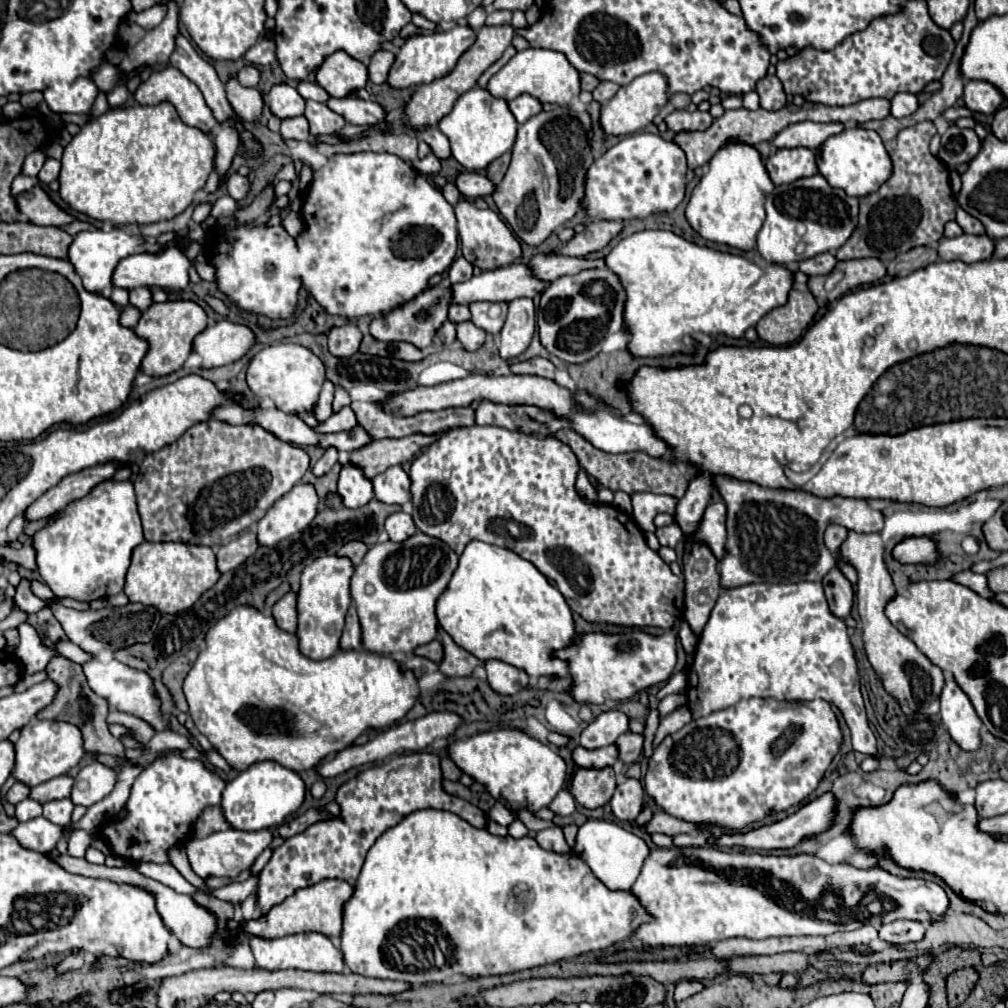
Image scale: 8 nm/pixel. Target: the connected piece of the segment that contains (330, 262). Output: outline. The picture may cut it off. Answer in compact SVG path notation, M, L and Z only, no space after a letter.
M355 152L355 154L335 154L329 158L327 166L313 170L313 180L309 188L303 192L303 206L301 206L301 218L303 218L303 230L297 234L295 242L299 248L301 258L305 258L303 268L299 272L303 288L309 292L313 300L327 312L327 314L337 314L347 320L357 320L361 316L377 316L377 314L387 314L405 302L413 300L419 292L423 292L429 284L429 278L435 274L441 274L447 270L457 254L457 222L455 222L455 212L451 204L445 200L441 190L435 190L427 178L411 168L405 160L401 160L395 154L377 154L377 152Z

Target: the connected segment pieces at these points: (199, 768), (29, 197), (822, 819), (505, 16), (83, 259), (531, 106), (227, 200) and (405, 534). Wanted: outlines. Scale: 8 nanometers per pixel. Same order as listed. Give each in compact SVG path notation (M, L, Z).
M173 750L167 758L161 758L153 762L149 768L145 768L139 778L135 780L131 788L131 798L127 802L127 818L109 822L115 832L105 832L105 826L101 828L101 836L105 836L111 844L111 850L115 856L121 856L131 862L167 862L167 850L173 844L185 844L191 838L191 822L201 814L203 808L219 804L221 792L225 788L225 782L209 772L201 760L185 760L181 758L179 750Z
M35 186L35 188L19 194L17 202L19 202L19 212L33 224L67 226L75 220L71 214L67 214L63 208L59 208L41 186Z
M831 792L817 796L815 800L807 802L805 806L801 806L797 812L789 814L787 818L773 822L773 824L765 824L759 828L751 828L751 830L743 830L743 832L725 832L723 836L715 838L717 846L747 846L747 848L755 848L755 850L775 850L775 848L793 848L797 842L801 842L807 836L819 834L823 830L827 830L831 826L831 818L835 812L835 798Z
M493 10L487 14L487 26L505 26L511 24L511 12L503 12L503 10Z
M113 228L111 232L103 232L103 230L85 230L85 232L79 232L71 246L69 246L69 260L75 268L75 272L81 276L83 280L83 286L89 290L89 292L97 292L97 294L103 294L103 290L109 286L111 288L111 270L117 266L117 262L129 254L135 254L135 252L159 252L161 248L165 246L159 246L159 244L151 244L151 242L145 242L141 236L131 236L127 234L125 230L121 228Z
M521 94L521 96L517 96L515 100L509 102L509 110L513 112L515 120L519 124L523 124L525 120L529 120L531 116L535 116L535 114L541 112L541 102L535 100L535 98L531 98L529 94Z
M224 195L214 203L211 216L216 219L225 218L232 215L236 209L237 202L229 195Z
M403 510L395 512L387 518L385 530L387 530L387 534L393 542L403 542L403 540L407 540L409 536L413 536L417 532L417 528L413 524L413 518Z

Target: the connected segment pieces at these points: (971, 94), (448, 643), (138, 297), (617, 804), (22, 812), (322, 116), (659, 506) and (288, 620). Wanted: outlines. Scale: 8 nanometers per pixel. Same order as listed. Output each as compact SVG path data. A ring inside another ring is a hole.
M967 80L965 82L965 92L963 92L963 100L965 106L973 112L981 112L981 114L993 114L999 104L1003 102L1001 92L991 86L989 82L981 82L981 80Z
M443 634L443 648L445 648L445 656L443 662L439 664L439 670L445 676L471 676L473 670L483 664L467 650L455 646L455 642L447 634Z
M145 286L131 290L131 292L129 292L129 302L131 302L131 306L135 306L137 310L145 312L145 310L147 310L147 308L153 304L151 290L149 290L149 288L145 288Z
M625 778L623 782L617 784L615 794L611 798L611 810L615 814L617 820L635 820L637 814L643 808L643 800L645 800L645 790L643 784L635 778Z
M27 798L27 800L23 800L23 802L17 804L15 816L17 816L21 822L39 818L39 816L41 816L41 804L39 804L37 800L33 800L33 798Z
M307 100L305 118L309 120L313 136L329 136L329 134L339 132L345 126L343 116L333 112L327 104L321 104L315 100Z
M643 492L643 494L633 494L631 500L633 500L633 516L645 532L656 531L657 527L653 520L659 512L667 512L675 516L675 506L677 506L675 496L659 496L659 494Z
M289 592L283 598L279 598L271 610L277 626L285 632L295 632L297 626L297 610L295 610L295 594Z

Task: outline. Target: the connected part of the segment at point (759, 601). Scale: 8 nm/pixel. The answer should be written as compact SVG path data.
M797 582L797 584L745 584L721 592L707 626L699 638L693 664L687 674L687 708L693 718L709 716L717 710L725 710L751 696L775 698L775 700L815 700L821 698L837 706L851 728L853 750L863 754L877 754L875 736L867 724L863 696L859 688L857 662L847 626L841 618L833 616L827 608L821 582Z

